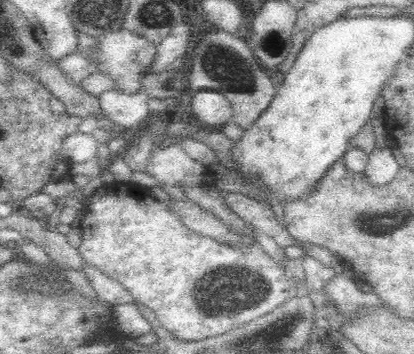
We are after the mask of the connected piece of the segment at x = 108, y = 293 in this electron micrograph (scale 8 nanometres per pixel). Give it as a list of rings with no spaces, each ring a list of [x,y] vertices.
[[[86,264],[86,278],[90,280],[90,286],[94,288],[96,296],[98,296],[104,304],[108,304],[110,308],[122,306],[122,304],[140,306],[140,304],[122,288],[122,284],[118,284],[118,282],[114,282],[114,280],[106,278],[102,272],[94,270],[94,268],[88,266],[88,264]]]

